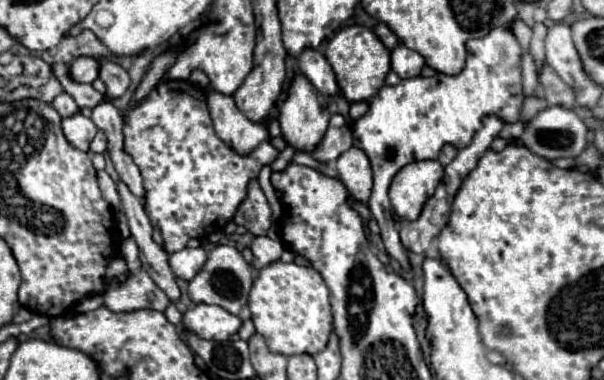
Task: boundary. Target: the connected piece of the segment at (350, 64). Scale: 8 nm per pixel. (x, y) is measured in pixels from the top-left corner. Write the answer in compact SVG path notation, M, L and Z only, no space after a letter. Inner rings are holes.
M347 26L341 32L335 34L335 38L327 44L325 58L329 60L339 90L347 102L367 102L367 98L373 98L385 84L385 76L391 70L389 50L375 38L373 30L365 26Z

